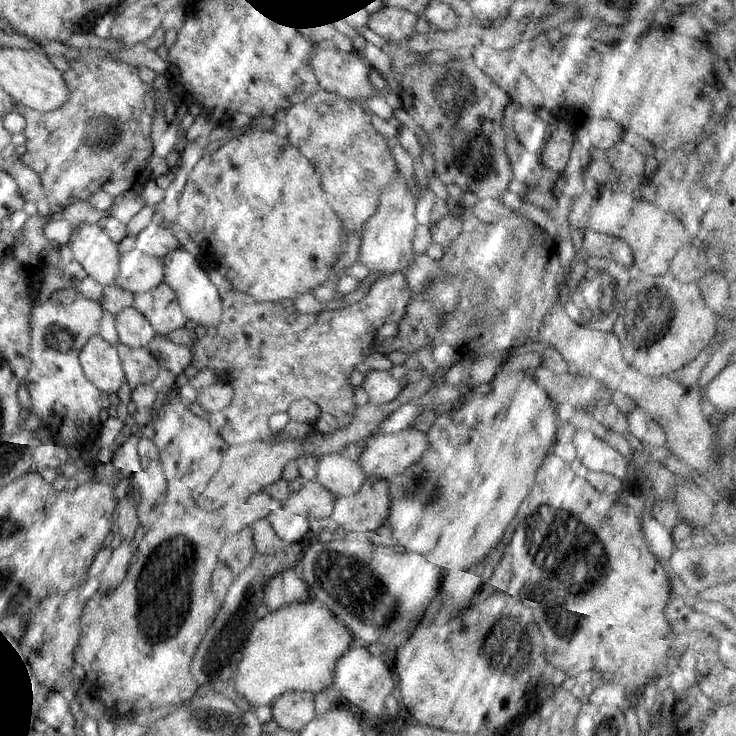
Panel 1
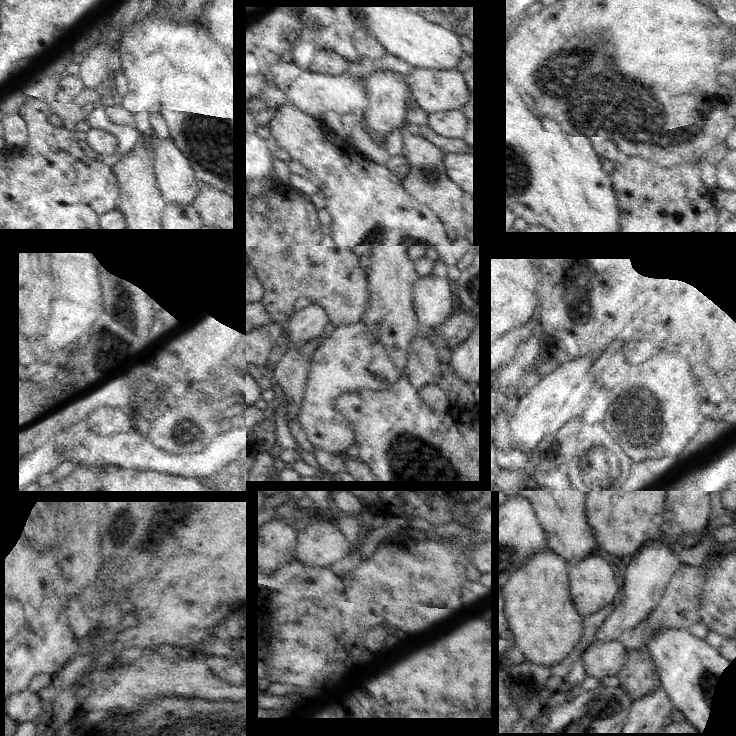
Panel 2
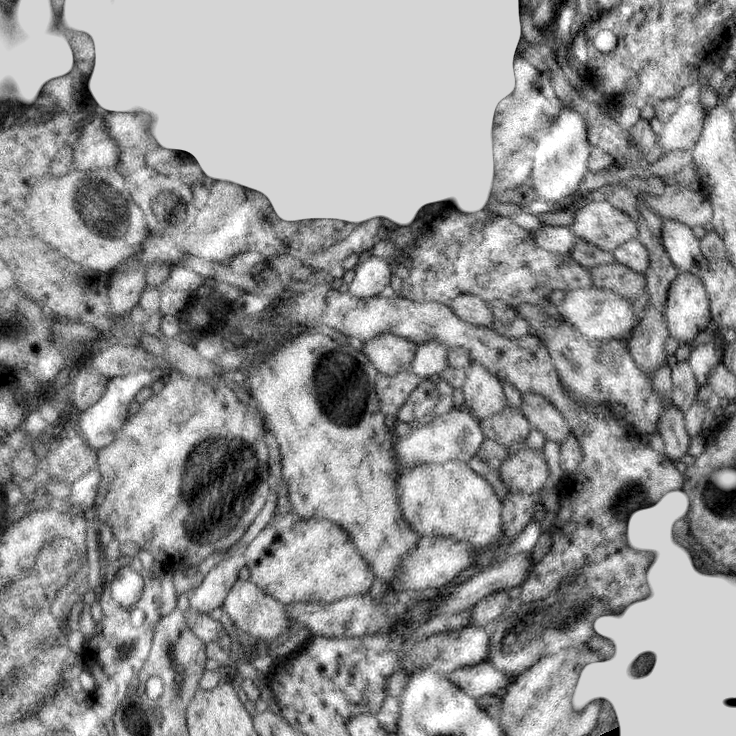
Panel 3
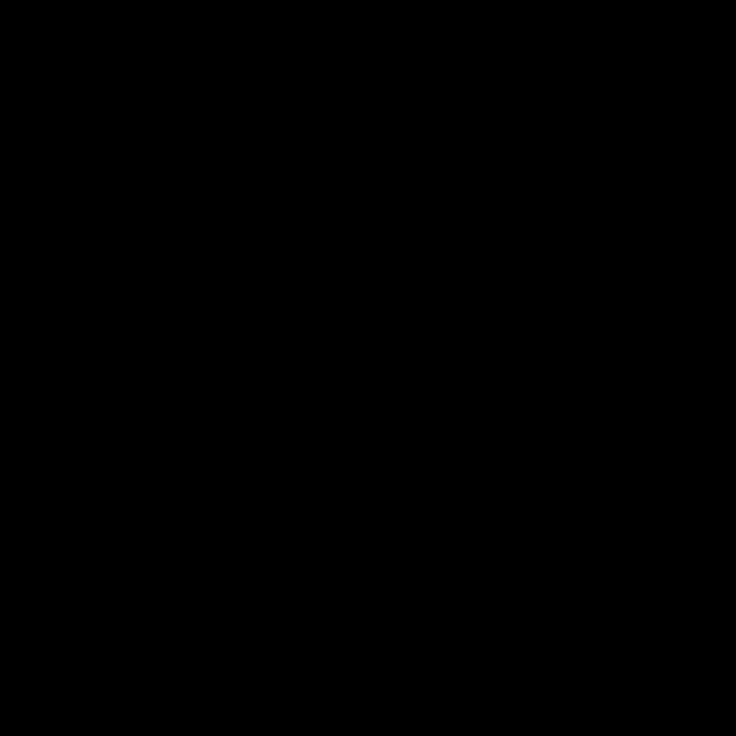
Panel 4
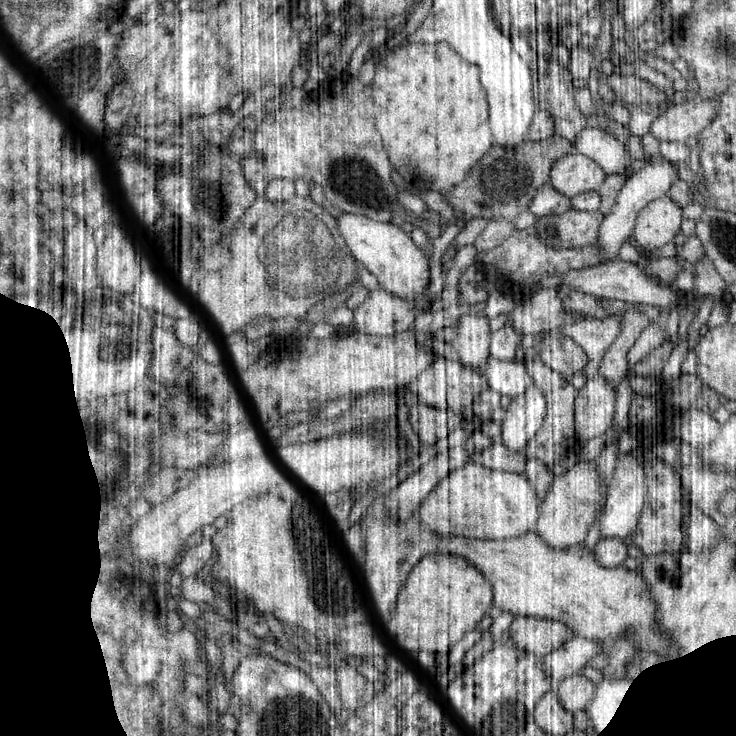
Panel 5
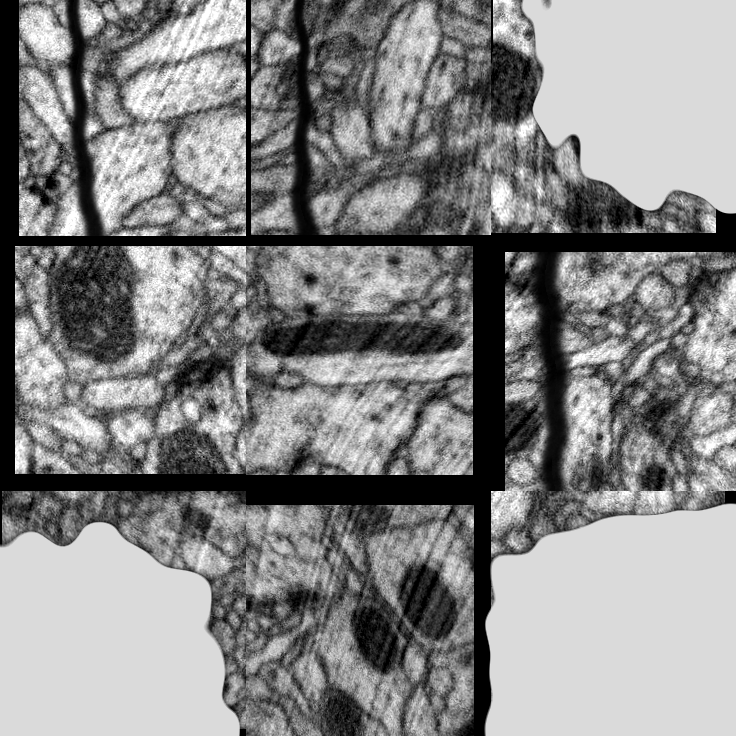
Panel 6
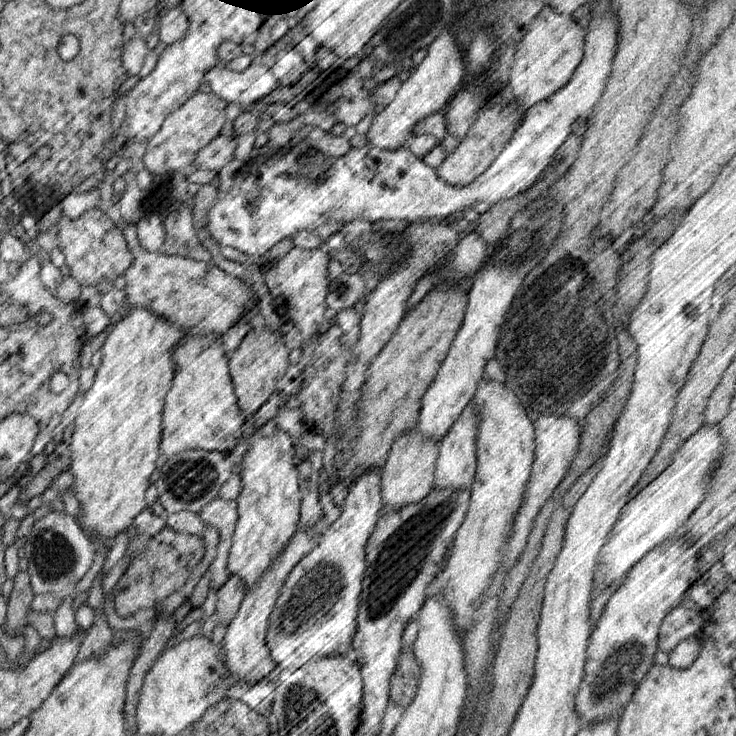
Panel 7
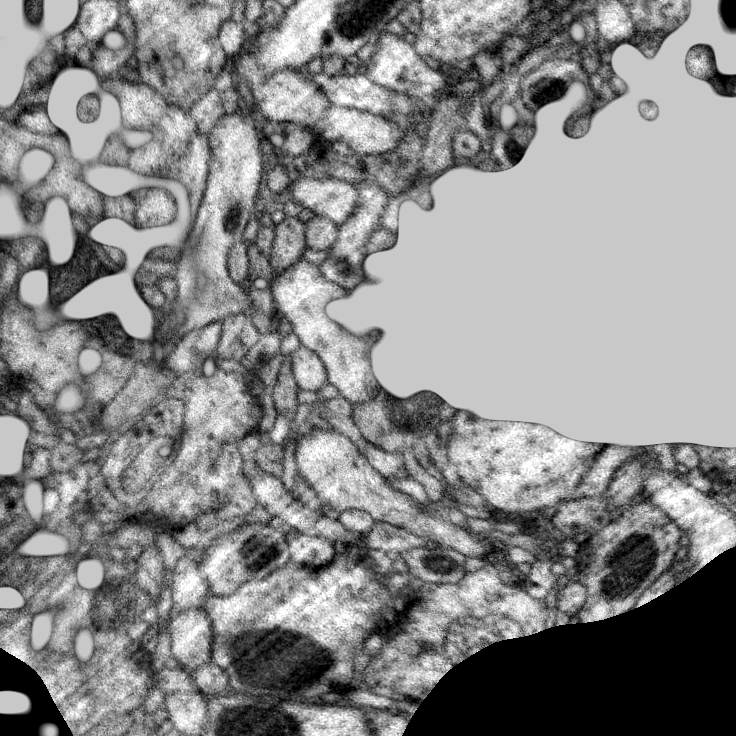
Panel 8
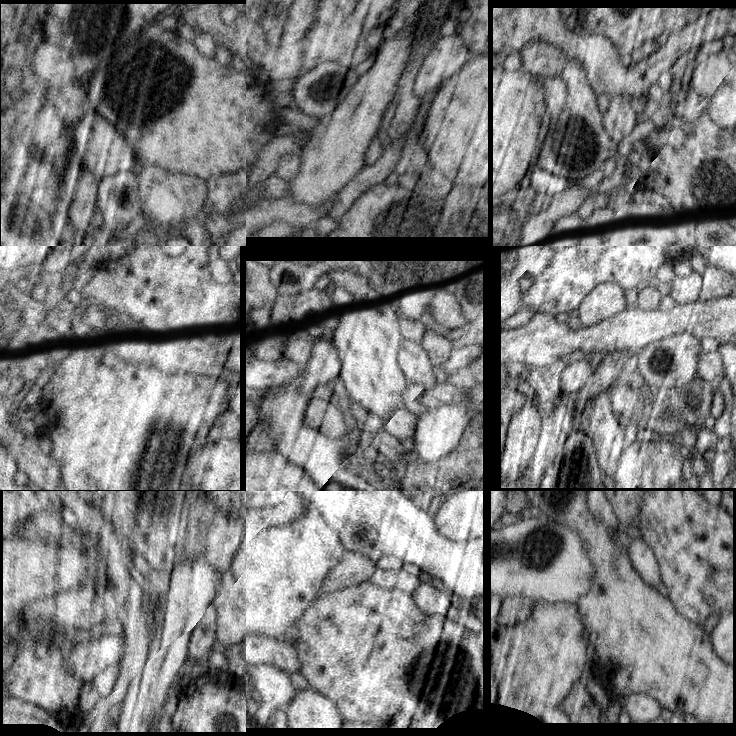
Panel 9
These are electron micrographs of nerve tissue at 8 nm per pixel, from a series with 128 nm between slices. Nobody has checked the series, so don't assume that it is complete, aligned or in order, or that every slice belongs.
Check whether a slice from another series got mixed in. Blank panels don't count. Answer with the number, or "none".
7

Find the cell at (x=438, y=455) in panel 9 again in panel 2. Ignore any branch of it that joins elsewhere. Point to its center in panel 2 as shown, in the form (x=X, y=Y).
(x=514, y=534)

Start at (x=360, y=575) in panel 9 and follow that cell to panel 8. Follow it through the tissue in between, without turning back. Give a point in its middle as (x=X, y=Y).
(x=205, y=114)

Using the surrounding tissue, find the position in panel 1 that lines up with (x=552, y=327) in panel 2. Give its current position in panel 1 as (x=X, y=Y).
(x=671, y=170)

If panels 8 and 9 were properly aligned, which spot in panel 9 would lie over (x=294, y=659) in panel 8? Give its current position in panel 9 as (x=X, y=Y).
(x=157, y=80)

